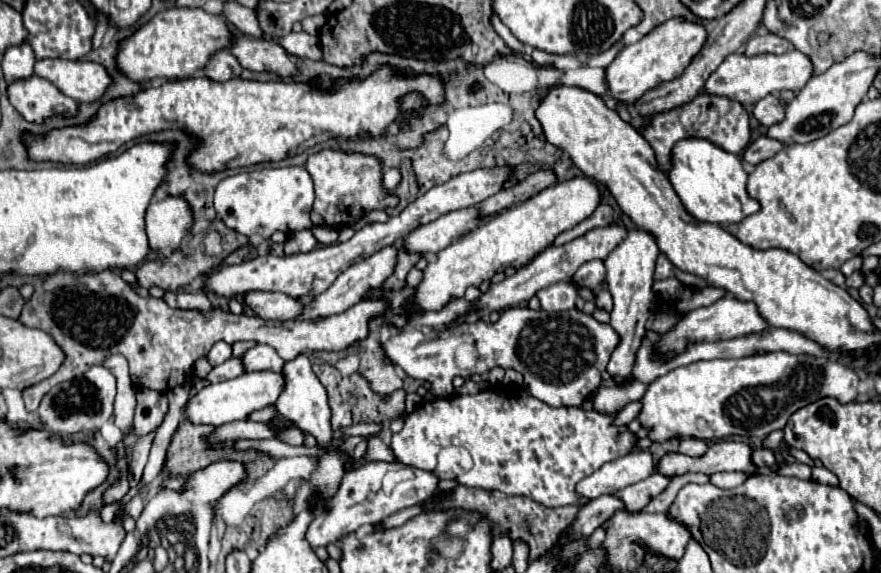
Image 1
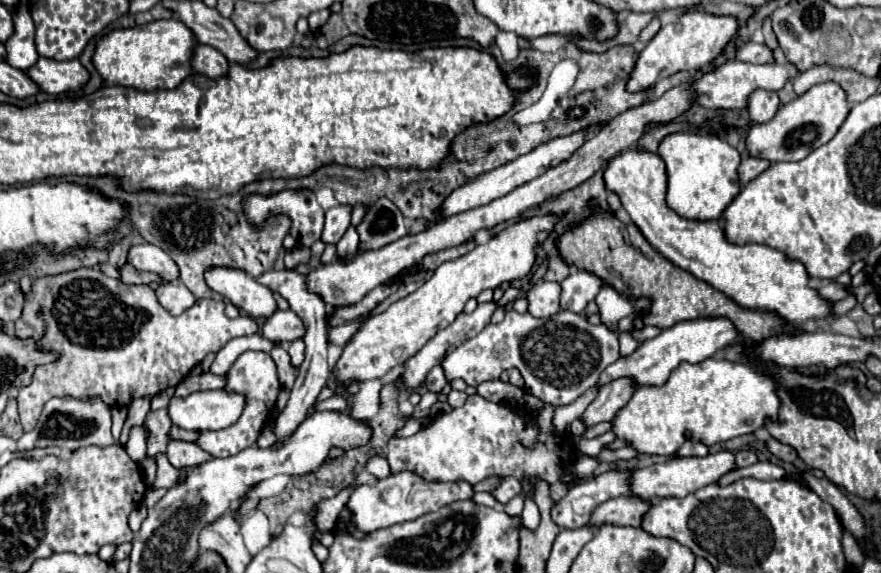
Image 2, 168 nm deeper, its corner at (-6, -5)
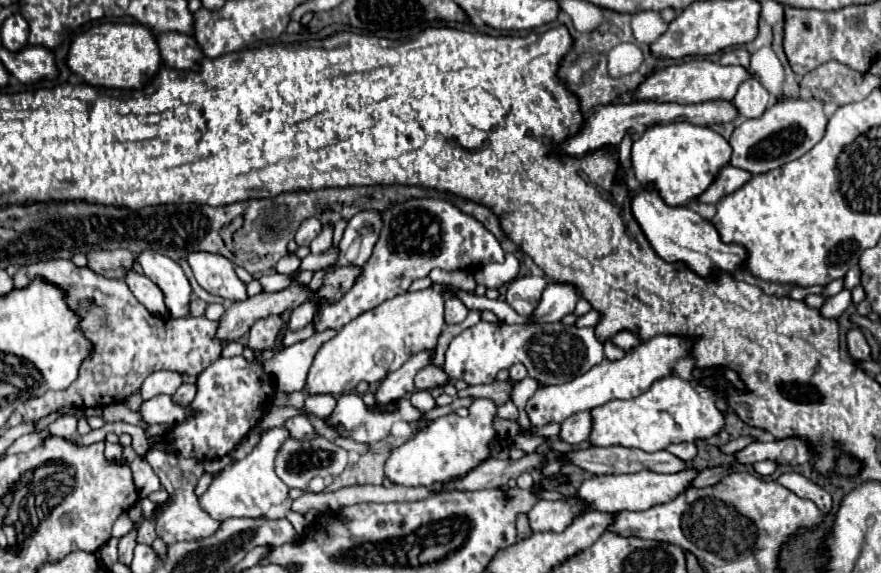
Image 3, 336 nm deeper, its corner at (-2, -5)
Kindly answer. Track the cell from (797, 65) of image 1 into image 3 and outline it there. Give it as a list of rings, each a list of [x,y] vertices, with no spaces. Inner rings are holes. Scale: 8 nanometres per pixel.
[[[690,59],[680,65],[670,65],[666,69],[656,71],[652,77],[648,77],[636,91],[636,97],[640,101],[656,101],[656,103],[704,103],[704,101],[732,101],[736,95],[736,89],[742,81],[750,79],[752,73],[744,67],[732,67],[732,65],[720,65],[712,63],[708,59]]]

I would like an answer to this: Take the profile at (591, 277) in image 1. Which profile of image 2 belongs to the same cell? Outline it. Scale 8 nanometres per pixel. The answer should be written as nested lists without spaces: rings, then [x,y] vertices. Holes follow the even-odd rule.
[[[572,269],[570,275],[560,283],[560,307],[574,313],[582,313],[588,301],[592,301],[598,295],[602,285],[604,283],[596,275],[582,269]]]

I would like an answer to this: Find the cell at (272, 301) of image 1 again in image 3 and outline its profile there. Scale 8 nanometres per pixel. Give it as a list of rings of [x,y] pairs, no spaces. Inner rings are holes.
[[[200,251],[188,255],[188,263],[194,271],[198,285],[208,293],[224,297],[232,303],[248,299],[246,283],[238,279],[234,265],[226,257]]]

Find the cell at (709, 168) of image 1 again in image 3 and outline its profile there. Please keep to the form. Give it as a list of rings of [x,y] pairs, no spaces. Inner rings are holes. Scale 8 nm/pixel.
[[[668,123],[656,125],[644,131],[632,145],[632,169],[638,183],[654,185],[660,197],[670,207],[696,205],[698,197],[714,183],[720,169],[728,165],[732,157],[730,143],[710,127],[692,123]]]

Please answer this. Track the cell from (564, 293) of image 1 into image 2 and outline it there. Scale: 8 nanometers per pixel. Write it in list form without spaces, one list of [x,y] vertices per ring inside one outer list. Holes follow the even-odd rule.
[[[538,281],[526,291],[528,313],[536,317],[552,317],[560,311],[560,285],[554,281]]]

